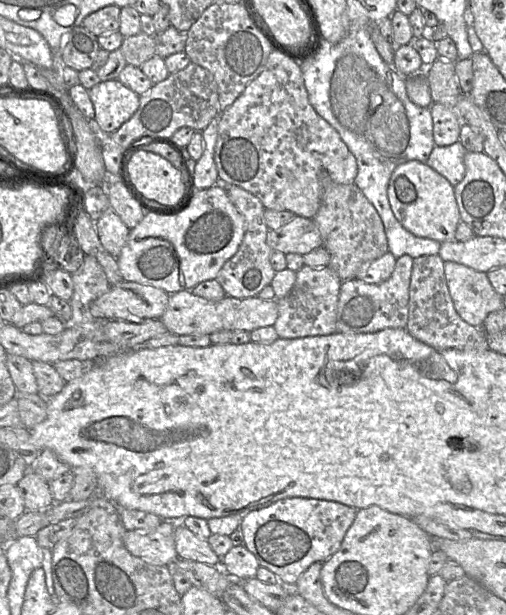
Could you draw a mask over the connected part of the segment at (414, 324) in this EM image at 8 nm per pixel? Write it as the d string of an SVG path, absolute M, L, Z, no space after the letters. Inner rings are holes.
M424 255L414 259L409 295L406 329L415 339L437 350L490 349L485 331L464 321L456 311L445 276L445 261L439 255Z

